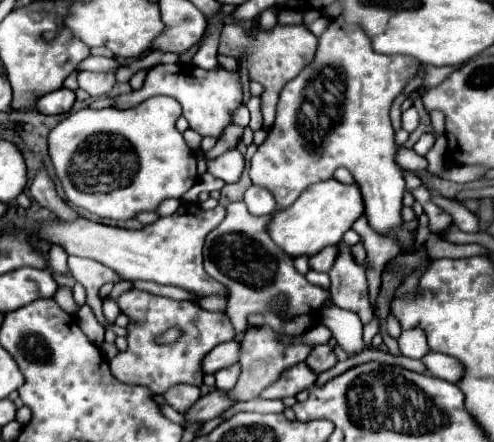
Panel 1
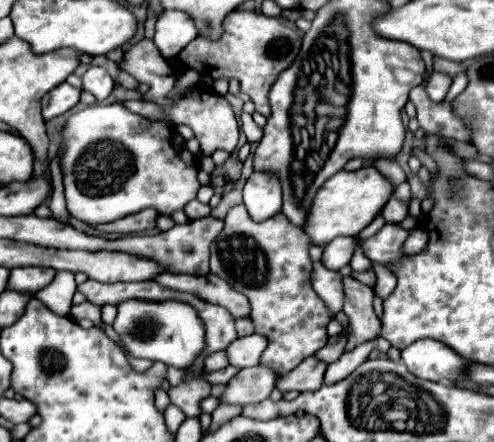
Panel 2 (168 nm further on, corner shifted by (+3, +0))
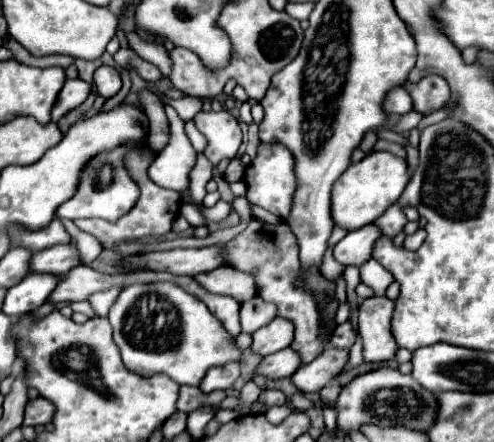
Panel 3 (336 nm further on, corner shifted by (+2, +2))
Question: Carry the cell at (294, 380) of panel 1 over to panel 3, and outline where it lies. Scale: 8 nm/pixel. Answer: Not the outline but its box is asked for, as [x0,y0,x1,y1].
[292,346,348,392]

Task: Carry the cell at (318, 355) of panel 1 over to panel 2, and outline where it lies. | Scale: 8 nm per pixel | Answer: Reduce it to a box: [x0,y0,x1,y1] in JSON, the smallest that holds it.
[315,334,347,364]

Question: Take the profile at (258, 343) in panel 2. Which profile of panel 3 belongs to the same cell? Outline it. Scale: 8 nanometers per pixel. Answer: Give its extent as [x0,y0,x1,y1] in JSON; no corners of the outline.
[250,318,294,356]

